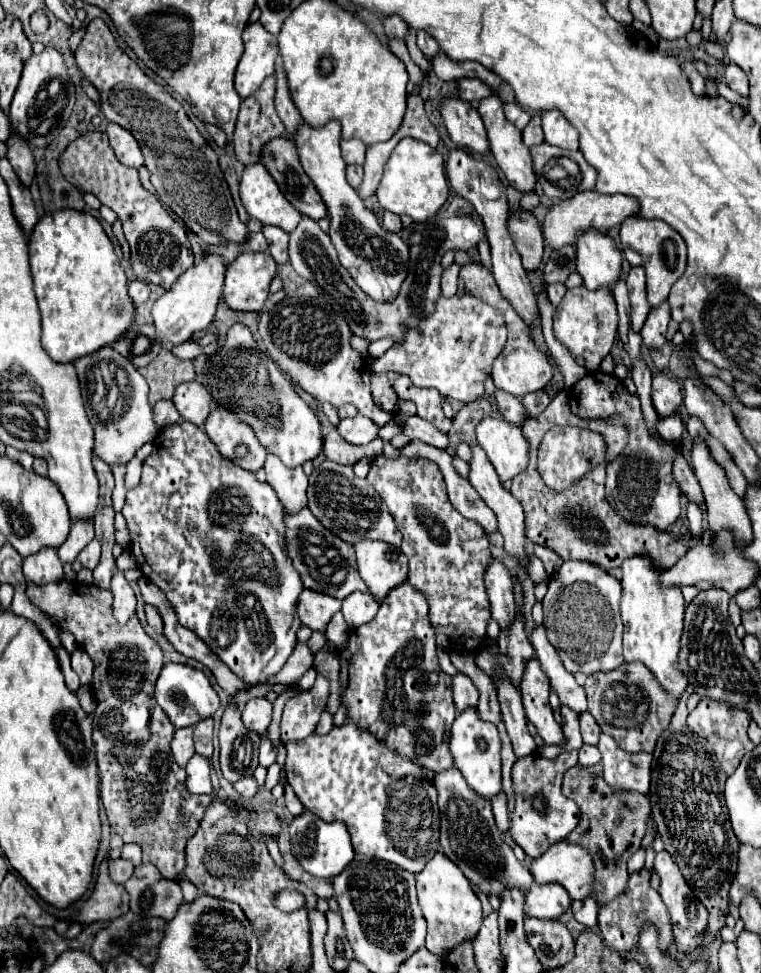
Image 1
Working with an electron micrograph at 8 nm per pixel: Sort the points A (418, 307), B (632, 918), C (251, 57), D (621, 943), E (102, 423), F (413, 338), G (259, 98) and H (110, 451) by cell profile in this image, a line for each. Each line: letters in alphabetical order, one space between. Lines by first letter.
A
B D
C
E H
F
G

